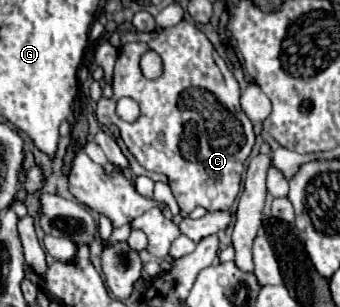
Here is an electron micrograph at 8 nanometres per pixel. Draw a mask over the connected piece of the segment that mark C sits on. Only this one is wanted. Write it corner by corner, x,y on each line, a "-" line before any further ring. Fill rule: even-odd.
184,20
178,26
166,28
150,44
128,42
122,46
116,58
114,82
112,82
114,96
98,100
98,108
96,108
98,122
102,126
110,126
110,124
118,126
126,148
132,152
132,156
138,160
140,166
152,172
160,172
168,178
172,194
176,196
178,206
182,210
182,216
188,216
198,206
206,208
208,212
228,210
240,194
240,176
244,170
244,162
250,156
250,150
254,146
252,122
240,108
240,88
234,88
234,92
230,92
226,78
216,66
212,54
214,54
214,46
206,38
206,34
200,32
194,24
-
148,48
156,50
164,62
164,72
156,80
146,80
140,72
140,56
-
122,96
130,96
140,104
140,118
132,124
120,120
114,112
116,100

